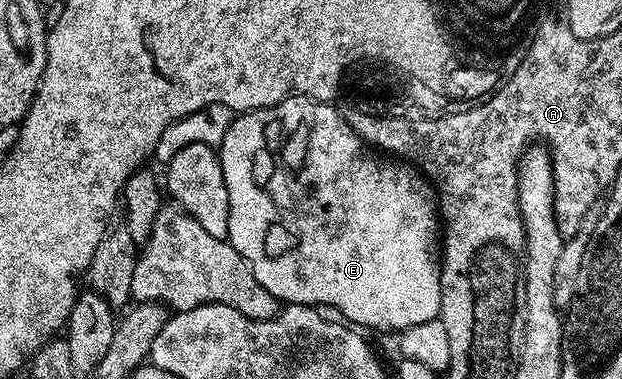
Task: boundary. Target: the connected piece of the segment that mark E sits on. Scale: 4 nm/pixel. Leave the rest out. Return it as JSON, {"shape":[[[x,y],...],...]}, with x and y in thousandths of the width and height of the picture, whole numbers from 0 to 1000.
{"shape":[[[477,245],[452,261],[444,277],[436,282],[420,282],[410,293],[397,293],[383,298],[370,317],[370,338],[367,351],[360,351],[360,372],[354,391],[354,417],[357,443],[360,446],[360,488],[367,488],[367,615],[363,631],[379,657],[379,668],[386,668],[386,678],[392,678],[392,689],[405,710],[405,720],[412,731],[412,741],[418,752],[424,752],[424,763],[431,763],[431,773],[437,773],[449,794],[460,805],[484,805],[487,810],[519,810],[521,805],[534,805],[542,815],[545,834],[558,855],[574,858],[577,865],[596,863],[601,873],[633,873],[645,879],[658,868],[659,860],[677,858],[682,850],[695,847],[706,839],[711,828],[711,807],[707,805],[707,784],[711,781],[711,686],[707,681],[707,567],[704,551],[704,528],[698,512],[698,496],[688,480],[683,462],[677,459],[670,441],[653,425],[641,425],[633,414],[622,414],[614,404],[603,404],[590,380],[563,335],[559,317],[555,317],[542,280],[531,272],[514,272],[508,261],[497,259]]]}

